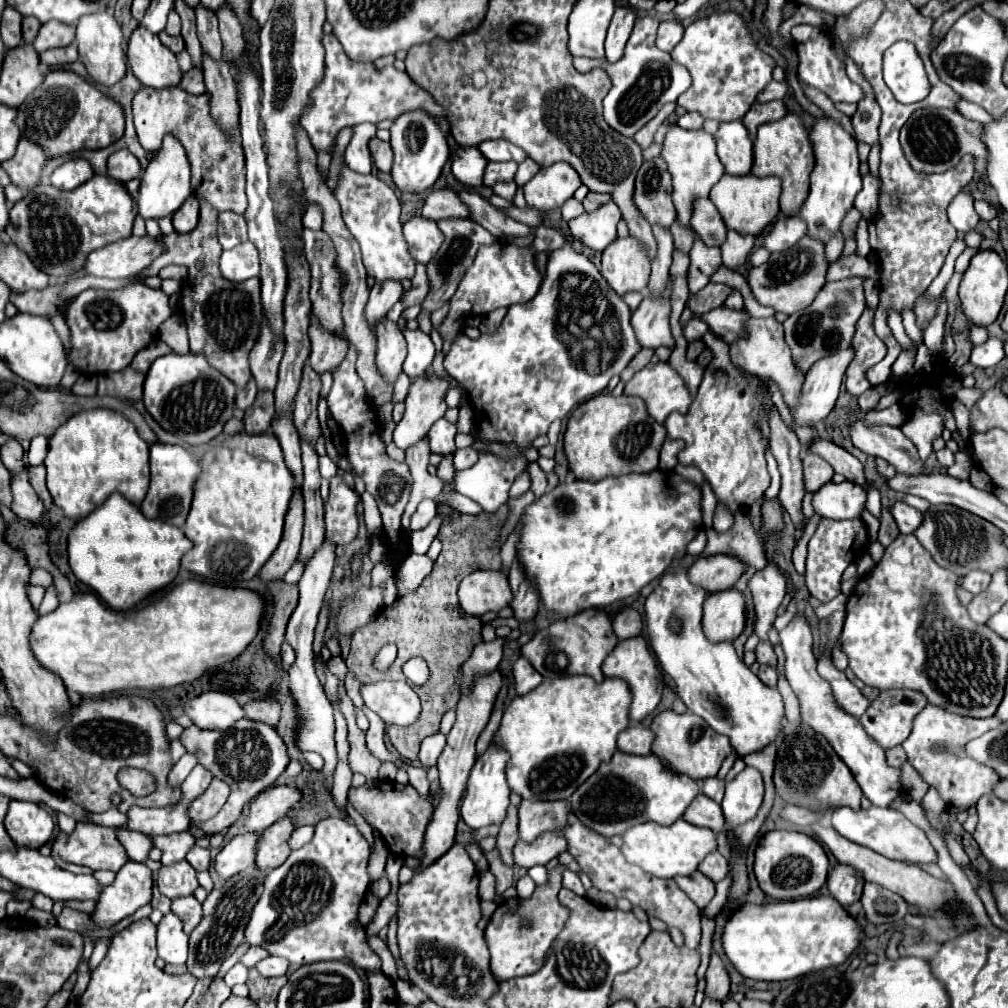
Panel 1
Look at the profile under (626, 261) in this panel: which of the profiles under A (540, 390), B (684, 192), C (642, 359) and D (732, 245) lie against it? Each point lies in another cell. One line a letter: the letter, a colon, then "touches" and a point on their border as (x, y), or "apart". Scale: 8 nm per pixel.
A: touches (608, 284)
B: apart
C: apart
D: apart

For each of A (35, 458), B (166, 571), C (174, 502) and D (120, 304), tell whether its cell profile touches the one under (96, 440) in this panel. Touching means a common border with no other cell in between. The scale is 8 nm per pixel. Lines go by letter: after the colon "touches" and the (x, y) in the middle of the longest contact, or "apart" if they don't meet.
A: touches (46, 452)
B: touches (106, 499)
C: touches (149, 475)
D: apart

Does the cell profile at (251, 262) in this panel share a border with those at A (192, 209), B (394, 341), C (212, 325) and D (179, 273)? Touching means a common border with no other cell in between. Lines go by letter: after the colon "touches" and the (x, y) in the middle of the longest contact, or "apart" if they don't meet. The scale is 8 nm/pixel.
A: apart
B: apart
C: touches (229, 279)
D: apart

